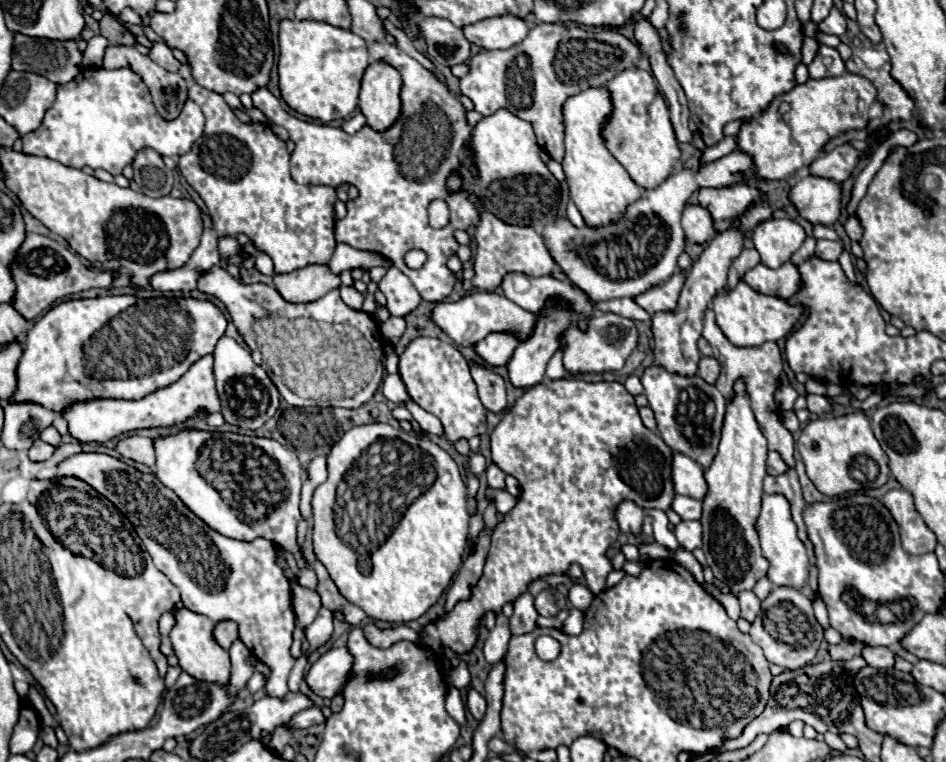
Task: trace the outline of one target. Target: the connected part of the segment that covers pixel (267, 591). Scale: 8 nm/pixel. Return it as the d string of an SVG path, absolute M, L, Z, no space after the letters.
M106 453L72 455L58 465L58 475L78 477L112 501L134 525L154 565L180 589L184 607L210 617L214 623L234 621L242 643L270 667L266 693L270 697L284 697L288 693L286 681L294 665L290 645L296 613L292 605L292 579L278 561L280 549L274 541L262 537L238 541L220 535L196 517L156 475L142 473Z

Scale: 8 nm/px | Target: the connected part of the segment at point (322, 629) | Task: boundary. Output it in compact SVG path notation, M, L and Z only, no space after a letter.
M322 607L314 619L314 623L306 629L306 643L308 643L308 655L318 651L322 645L326 645L332 639L334 633L334 617L332 611Z

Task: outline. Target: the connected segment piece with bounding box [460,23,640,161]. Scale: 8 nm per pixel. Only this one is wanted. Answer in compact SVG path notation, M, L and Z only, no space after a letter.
M534 25L524 41L506 51L480 51L468 59L468 73L460 79L460 91L468 95L480 115L506 109L534 127L538 145L554 159L564 157L562 103L580 89L606 85L616 73L632 67L640 49L614 31L582 29L578 25Z

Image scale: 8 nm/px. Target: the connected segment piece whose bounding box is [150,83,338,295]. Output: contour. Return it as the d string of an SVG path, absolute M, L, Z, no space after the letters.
M196 83L190 85L188 95L202 109L202 113L206 117L206 127L204 127L202 137L192 145L192 149L186 155L180 155L178 169L180 169L182 177L190 183L190 187L194 191L198 191L198 195L204 199L208 213L212 217L212 229L208 229L202 235L198 249L192 253L190 261L184 267L176 269L176 271L168 271L168 273L156 273L156 277L152 277L152 281L150 281L152 289L162 291L162 293L174 291L174 293L182 293L182 295L188 295L190 291L194 291L196 283L200 279L200 273L204 273L212 265L216 265L216 263L210 263L210 253L212 251L216 253L216 239L222 235L246 233L254 241L256 249L270 255L270 259L274 261L274 273L290 273L290 271L302 269L306 265L328 265L328 261L336 249L334 203L338 201L338 197L336 197L334 187L298 185L296 181L292 181L290 169L288 169L290 153L286 151L286 143L280 141L268 125L242 123L234 115L234 111L226 105L222 95L212 93Z

